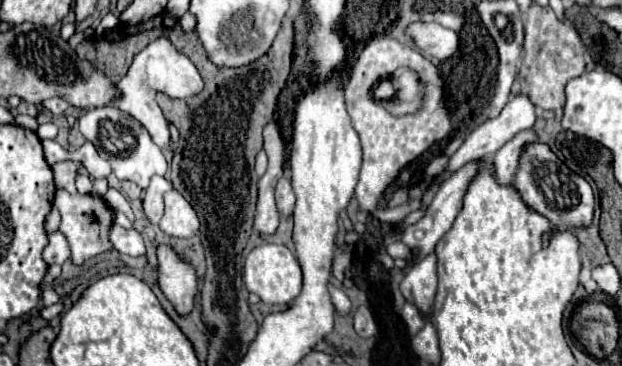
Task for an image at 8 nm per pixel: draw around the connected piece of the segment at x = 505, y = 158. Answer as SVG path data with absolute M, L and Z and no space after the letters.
M533 130L519 132L519 136L509 140L503 148L499 148L499 152L495 152L493 166L495 166L497 182L509 184L515 178L515 172L519 170L519 156L523 154L523 148L527 144L533 144L535 140L539 140L537 132L533 132Z

